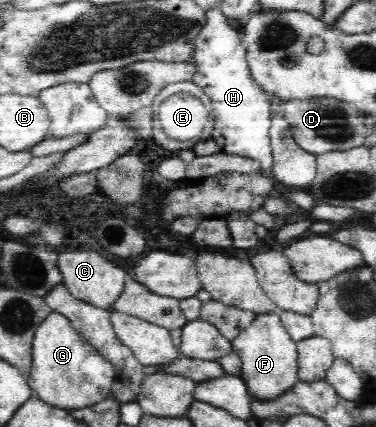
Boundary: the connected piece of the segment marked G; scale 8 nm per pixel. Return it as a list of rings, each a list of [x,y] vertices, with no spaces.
[[[62,313],[48,314],[48,317],[38,326],[33,339],[32,359],[32,366],[26,376],[26,381],[34,392],[34,397],[48,404],[74,411],[94,405],[111,395],[110,387],[116,379],[115,367],[73,328],[72,323]]]

